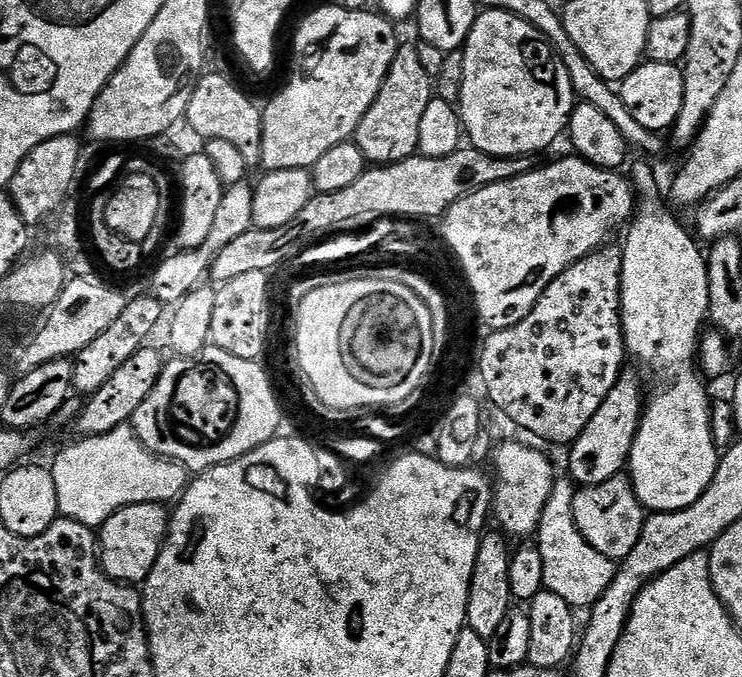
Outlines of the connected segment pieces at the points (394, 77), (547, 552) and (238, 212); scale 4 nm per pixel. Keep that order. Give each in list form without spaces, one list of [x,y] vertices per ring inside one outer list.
[[[401,43],[378,96],[362,118],[354,135],[354,142],[362,150],[369,165],[397,164],[417,155],[418,129],[422,123],[422,114],[434,98],[432,84],[433,76],[426,74],[421,60],[418,59],[417,45]]]
[[[557,479],[556,485],[550,490],[550,498],[542,510],[538,541],[540,540],[540,576],[544,579],[543,587],[549,592],[558,594],[558,598],[566,598],[573,609],[591,609],[599,596],[603,596],[610,582],[616,576],[617,565],[607,560],[578,530],[574,522],[574,498],[578,491],[571,479]]]
[[[249,181],[229,185],[218,204],[217,213],[214,214],[213,225],[210,226],[209,237],[202,245],[177,251],[178,254],[168,257],[156,270],[148,288],[148,294],[165,306],[175,306],[201,285],[203,276],[209,273],[218,252],[234,242],[239,235],[249,231],[253,225],[253,194],[255,189]]]

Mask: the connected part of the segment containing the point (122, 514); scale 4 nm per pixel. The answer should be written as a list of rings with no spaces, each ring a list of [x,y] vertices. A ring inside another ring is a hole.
[[[131,504],[118,510],[98,529],[100,567],[119,584],[143,585],[168,537],[170,512],[164,504]]]

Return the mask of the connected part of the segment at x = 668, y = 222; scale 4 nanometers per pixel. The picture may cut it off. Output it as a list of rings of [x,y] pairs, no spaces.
[[[640,160],[630,171],[636,190],[636,211],[627,225],[628,237],[622,243],[622,286],[620,287],[620,325],[624,328],[624,347],[627,355],[641,360],[648,367],[657,384],[656,393],[647,397],[640,417],[640,429],[632,439],[632,449],[626,465],[638,502],[649,513],[677,512],[694,506],[710,486],[716,473],[718,449],[711,434],[712,404],[704,389],[705,377],[698,371],[697,356],[700,337],[710,313],[710,282],[708,262],[701,245],[672,217],[670,209],[660,197],[660,184],[646,161]]]

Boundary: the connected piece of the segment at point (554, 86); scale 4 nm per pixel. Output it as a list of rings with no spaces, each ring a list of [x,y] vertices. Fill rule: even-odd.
[[[483,9],[477,15],[462,51],[464,69],[458,111],[471,147],[491,156],[531,157],[532,152],[550,147],[560,135],[565,135],[578,97],[572,89],[570,74],[563,63],[558,62],[552,45],[537,28],[530,26],[530,22],[506,10]]]

